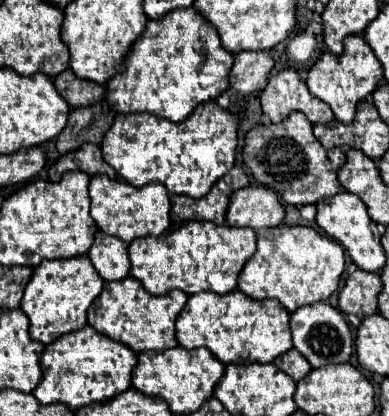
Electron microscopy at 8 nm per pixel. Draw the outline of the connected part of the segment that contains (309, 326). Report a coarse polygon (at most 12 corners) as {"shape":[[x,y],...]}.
{"shape":[[327,303],[291,315],[295,349],[313,365],[345,363],[353,335]]}

